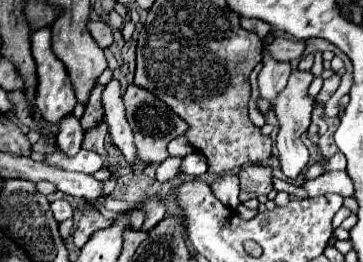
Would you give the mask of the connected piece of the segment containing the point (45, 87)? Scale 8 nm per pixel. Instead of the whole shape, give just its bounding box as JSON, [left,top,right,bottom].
[32,26,76,124]

